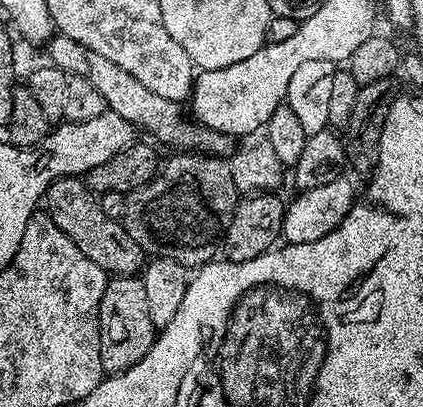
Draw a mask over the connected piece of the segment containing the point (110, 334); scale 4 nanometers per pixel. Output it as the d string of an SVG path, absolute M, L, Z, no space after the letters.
M116 276L109 281L104 299L100 305L100 359L105 375L111 376L128 370L155 344L158 329L151 320L146 289L141 279L136 276Z

